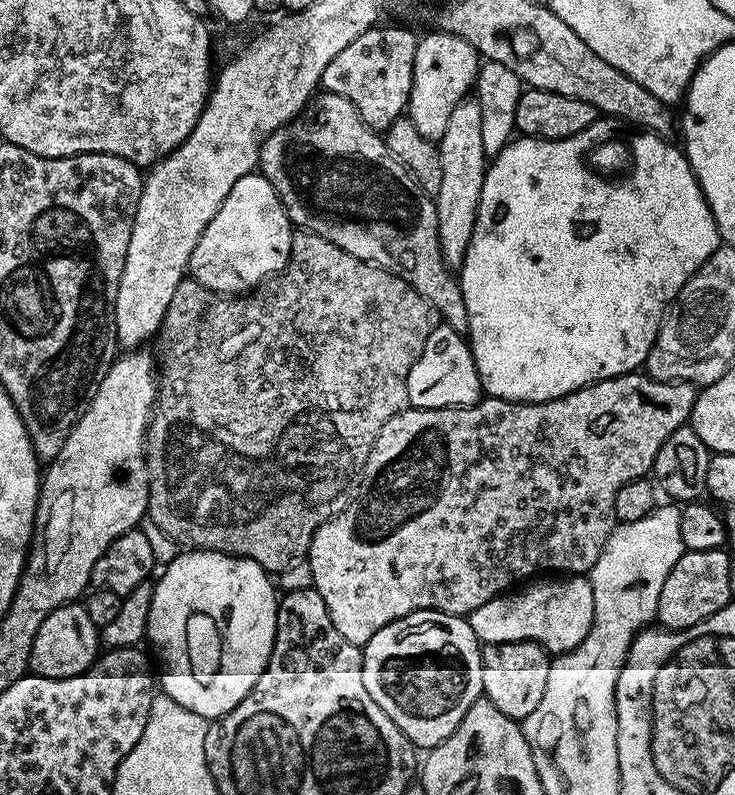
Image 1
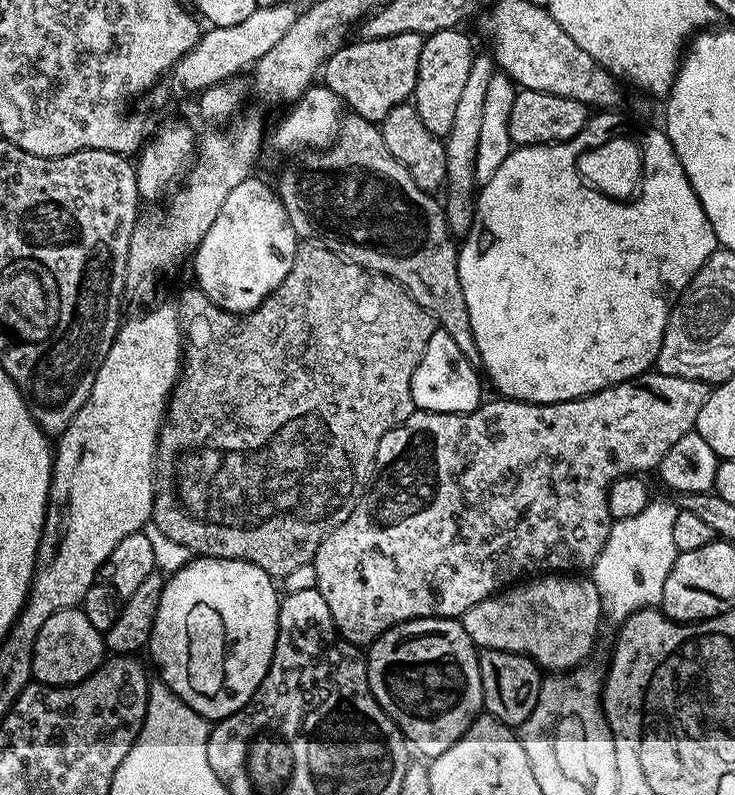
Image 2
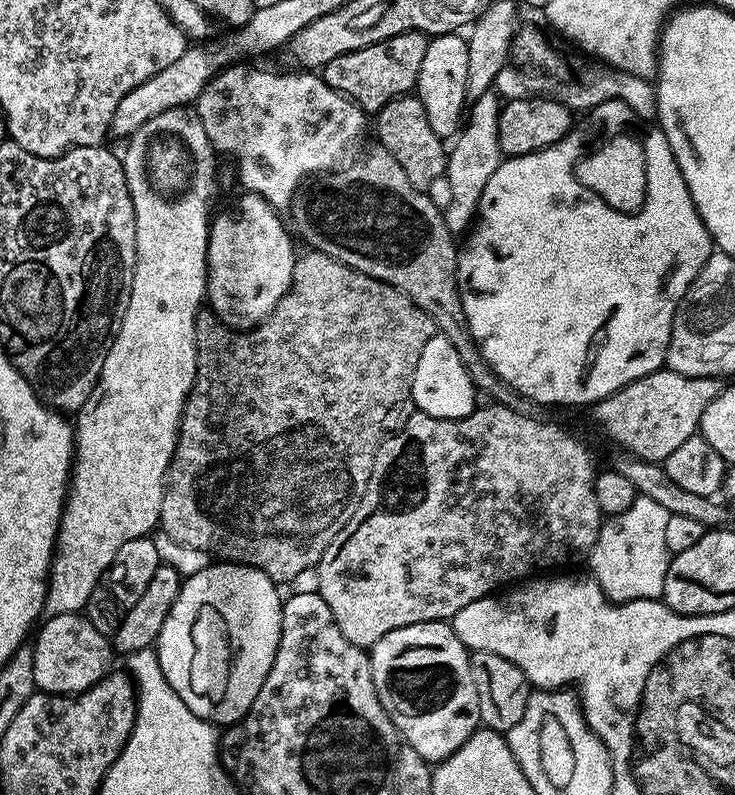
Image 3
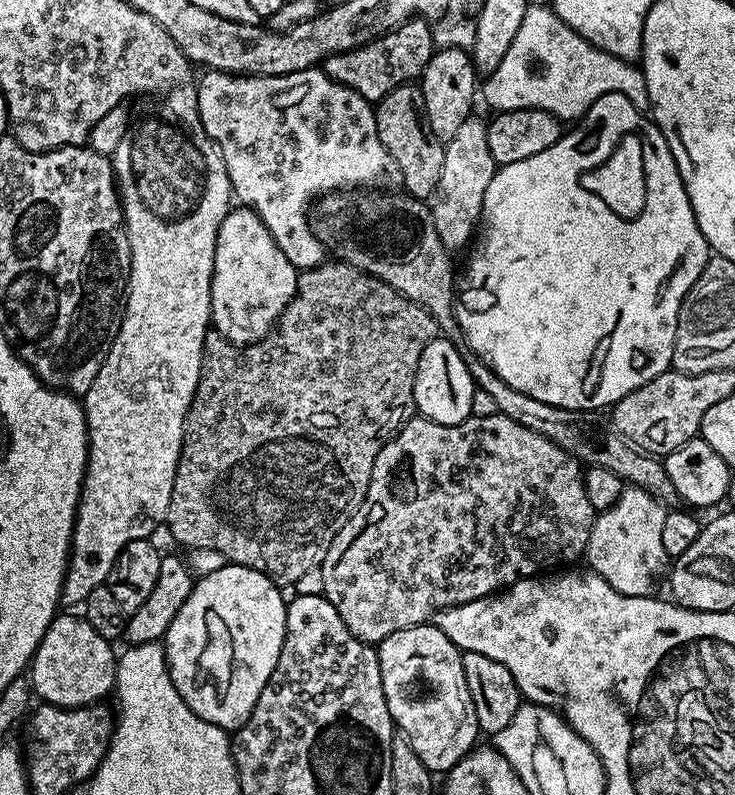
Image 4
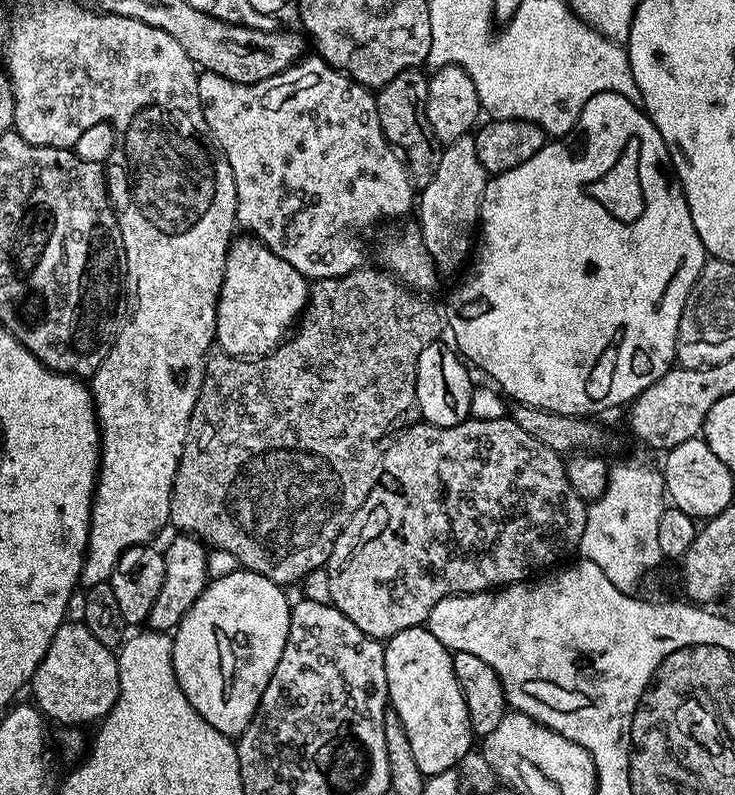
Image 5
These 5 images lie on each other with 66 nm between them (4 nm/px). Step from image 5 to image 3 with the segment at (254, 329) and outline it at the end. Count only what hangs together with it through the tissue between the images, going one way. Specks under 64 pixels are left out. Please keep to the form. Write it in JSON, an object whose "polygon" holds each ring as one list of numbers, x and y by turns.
{"polygon":[[244,192,237,198,236,204,230,205,220,217,217,215,211,221,208,229,208,291,206,293,206,300,210,305,211,311,215,312,218,319,233,330,251,330,256,325,261,324,274,310,274,306,278,306,278,302,288,293,288,287,294,274,294,266,298,259,298,252,292,249,292,240,288,237,288,232,284,229,280,216,281,213,277,209,272,208,263,198,257,196,255,192]]}

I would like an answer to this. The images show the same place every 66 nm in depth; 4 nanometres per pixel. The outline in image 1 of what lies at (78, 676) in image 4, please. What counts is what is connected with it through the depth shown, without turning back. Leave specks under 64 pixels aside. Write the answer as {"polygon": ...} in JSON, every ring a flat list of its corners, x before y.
{"polygon":[[83,603,64,604,38,626,28,666,33,676,70,678,82,674,96,661,100,647,98,629,90,622,90,614,86,614]]}

